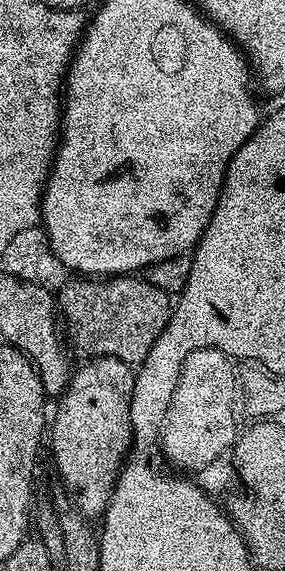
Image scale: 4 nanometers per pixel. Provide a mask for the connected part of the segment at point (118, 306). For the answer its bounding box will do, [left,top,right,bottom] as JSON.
[57,275,173,367]

